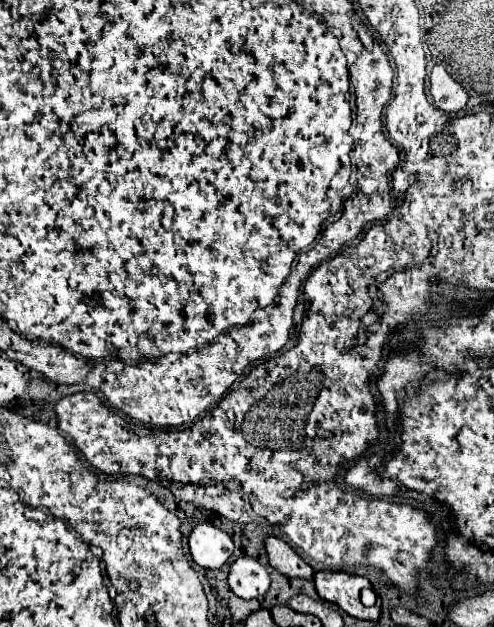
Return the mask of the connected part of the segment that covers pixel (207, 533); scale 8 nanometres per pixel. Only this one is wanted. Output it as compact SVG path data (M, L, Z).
M197 524L189 536L193 560L201 568L221 568L233 554L233 540L213 524Z

